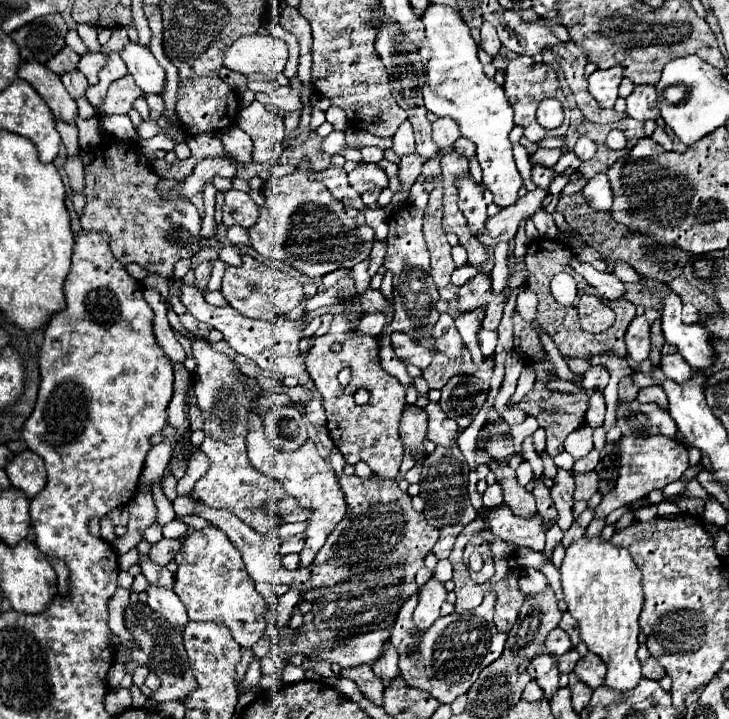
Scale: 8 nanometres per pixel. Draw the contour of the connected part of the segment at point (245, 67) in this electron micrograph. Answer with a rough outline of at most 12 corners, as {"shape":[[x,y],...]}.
{"shape":[[272,35],[232,43],[224,65],[236,73],[282,73],[288,45]]}

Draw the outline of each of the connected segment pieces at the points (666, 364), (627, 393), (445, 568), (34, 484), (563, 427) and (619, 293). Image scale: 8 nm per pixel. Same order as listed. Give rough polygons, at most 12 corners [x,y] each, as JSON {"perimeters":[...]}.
{"perimeters":[[[680,353],[662,355],[660,369],[676,383],[692,377],[692,367]],[[630,377],[620,379],[618,395],[624,401],[634,401],[640,387]],[[448,559],[438,561],[434,577],[440,583],[452,579],[452,565]],[[22,451],[6,467],[12,485],[34,499],[46,485],[42,459]],[[556,393],[556,419],[538,417],[548,455],[584,425],[590,395]],[[570,259],[598,295],[608,301],[624,299],[626,285],[614,273],[600,273],[590,263]]]}

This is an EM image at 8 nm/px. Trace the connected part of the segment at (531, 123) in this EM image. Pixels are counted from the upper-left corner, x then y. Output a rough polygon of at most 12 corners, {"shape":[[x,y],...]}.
{"shape":[[532,57],[508,63],[504,91],[514,123],[534,143],[546,97],[566,99],[556,71]]}

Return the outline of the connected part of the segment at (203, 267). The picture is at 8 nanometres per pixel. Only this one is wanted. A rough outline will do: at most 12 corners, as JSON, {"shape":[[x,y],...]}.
{"shape":[[210,261],[194,269],[196,287],[204,289],[212,273]]}

